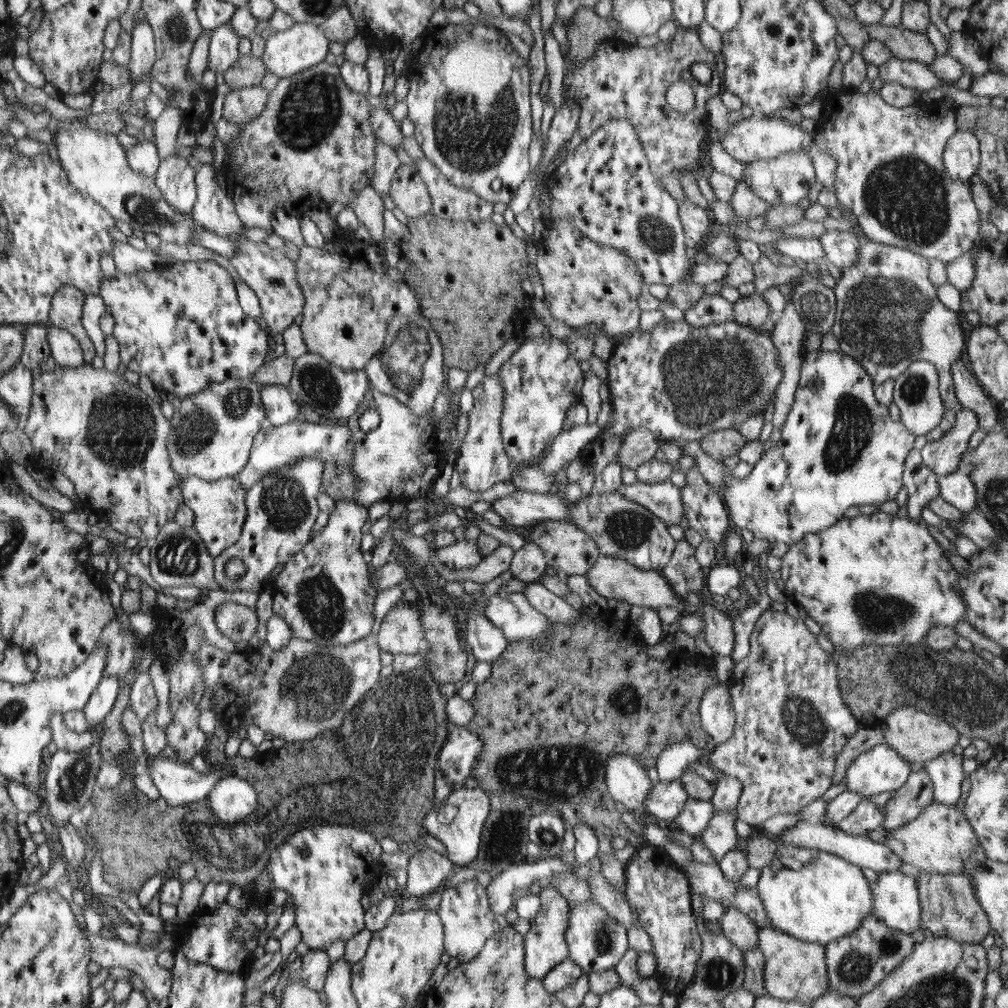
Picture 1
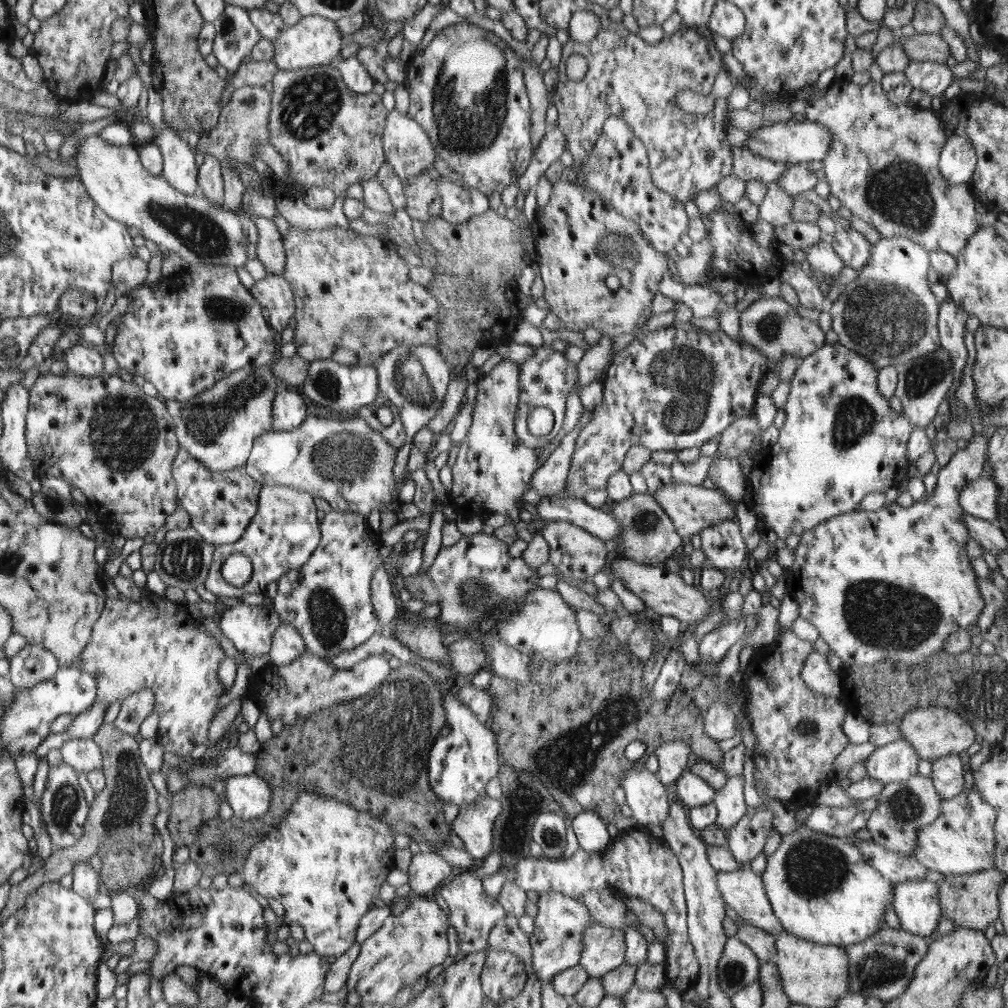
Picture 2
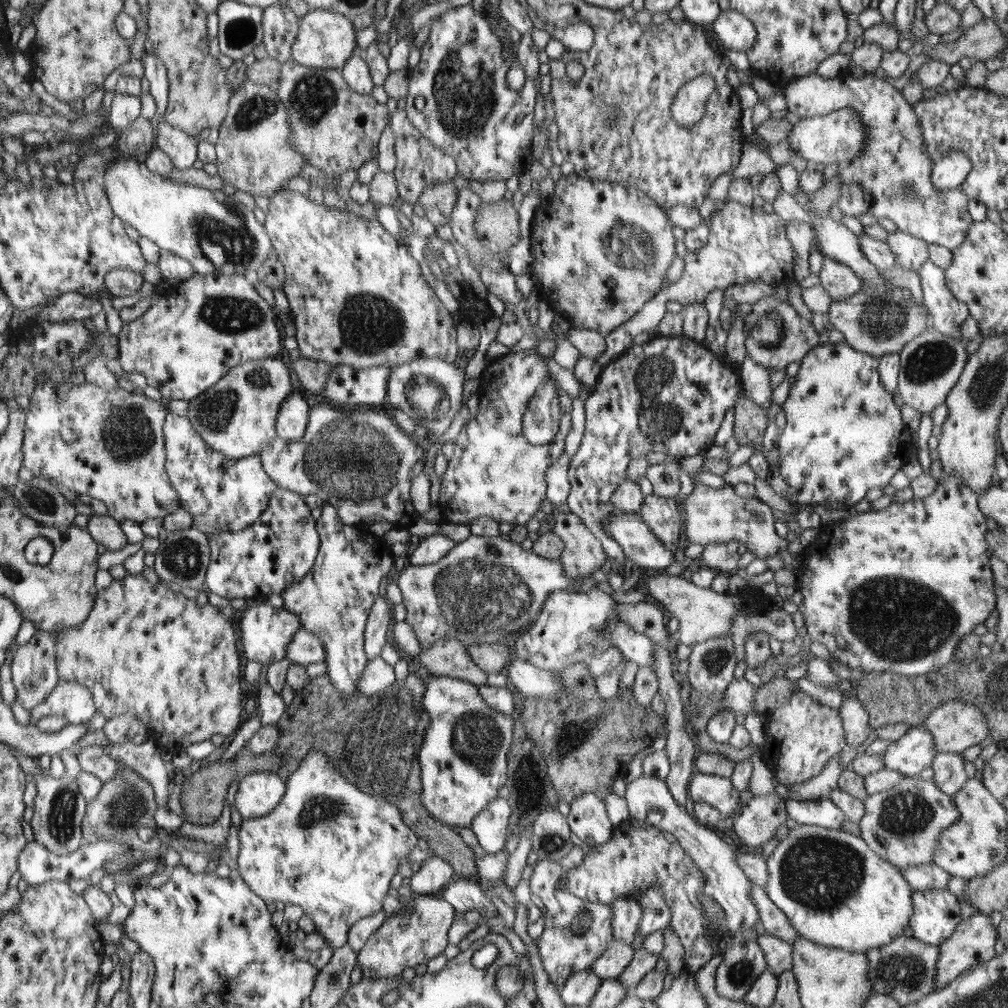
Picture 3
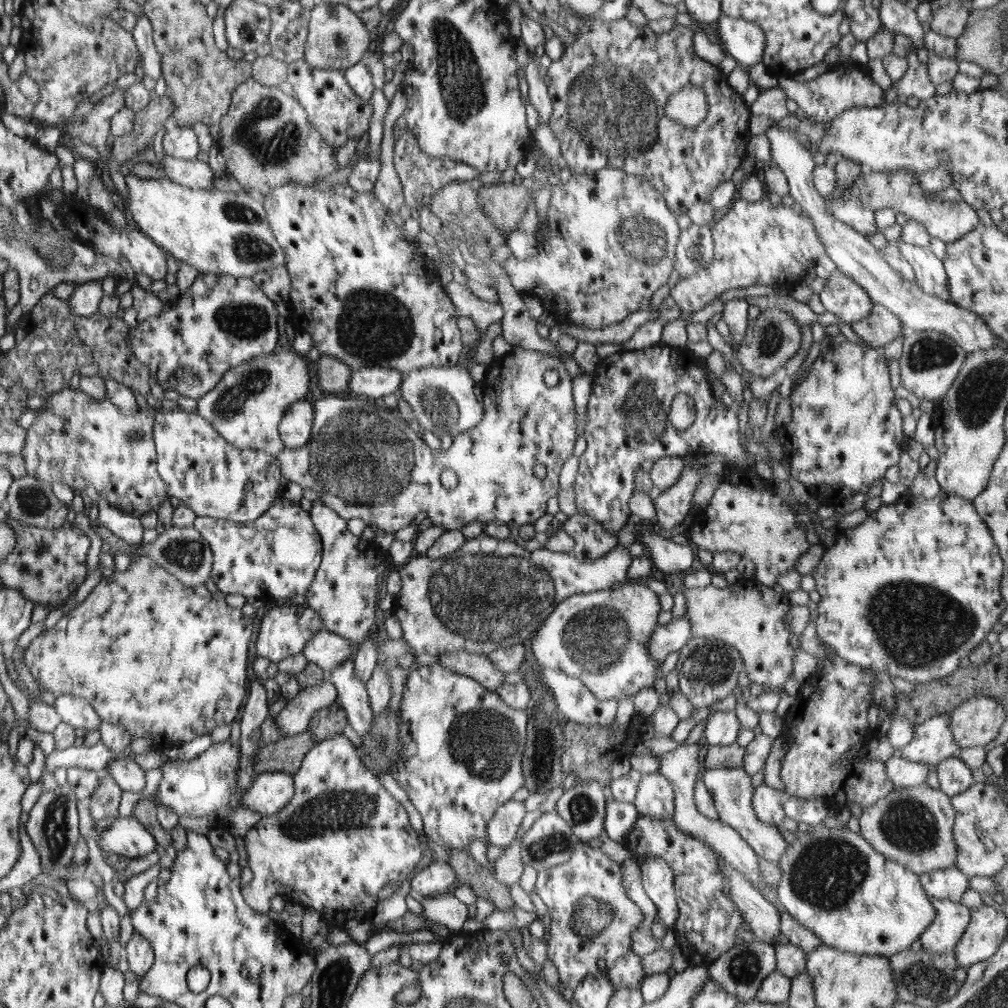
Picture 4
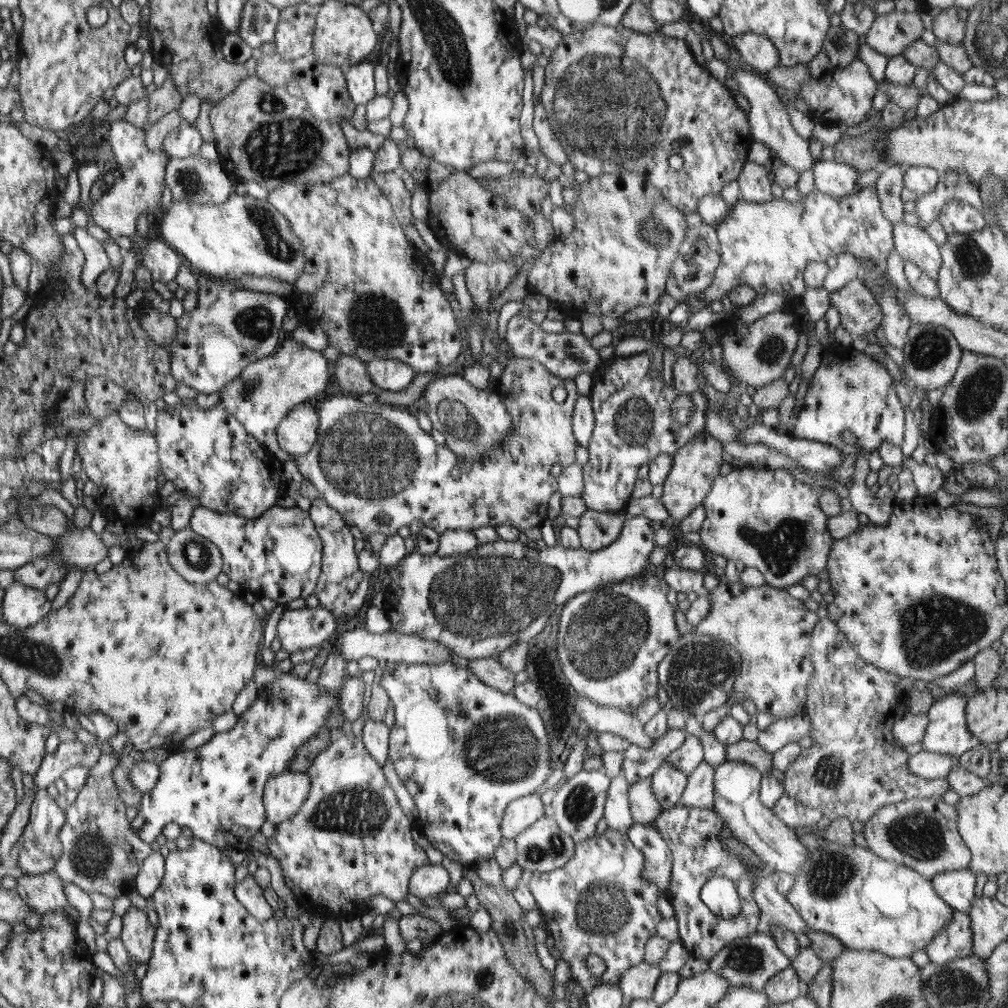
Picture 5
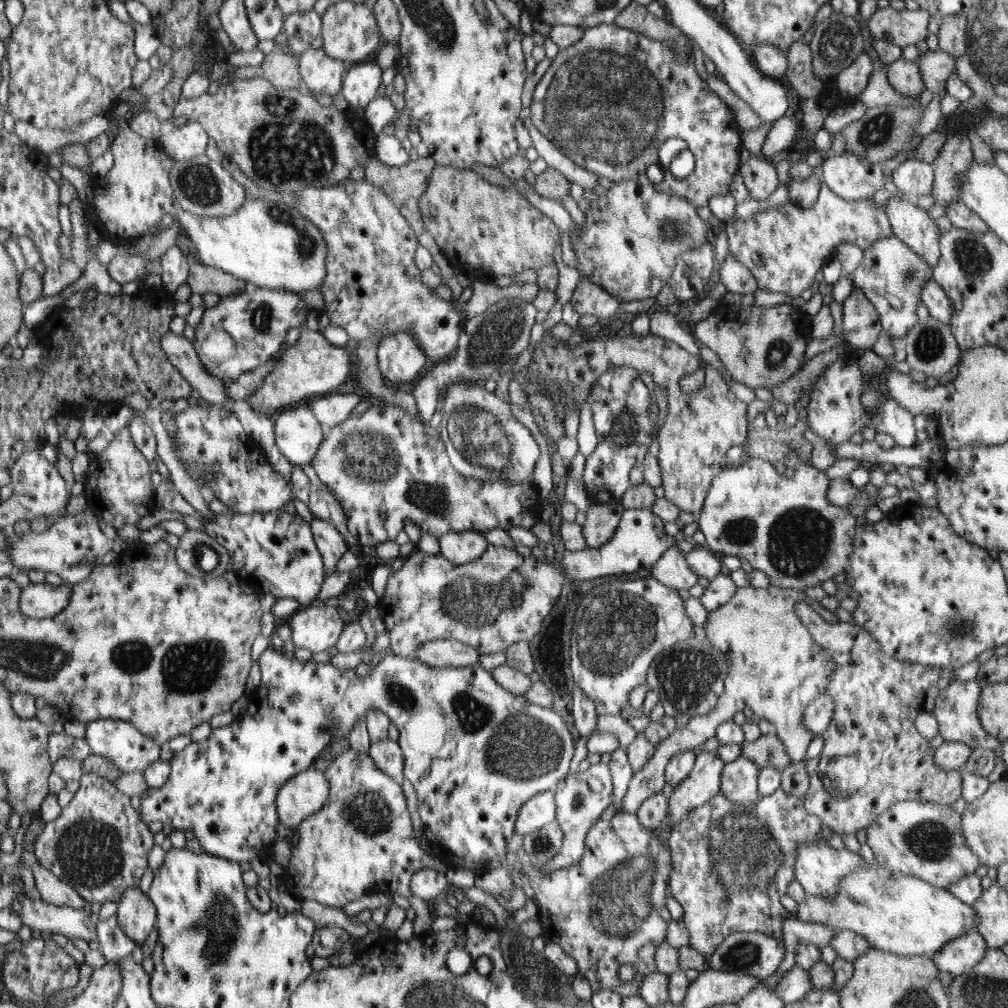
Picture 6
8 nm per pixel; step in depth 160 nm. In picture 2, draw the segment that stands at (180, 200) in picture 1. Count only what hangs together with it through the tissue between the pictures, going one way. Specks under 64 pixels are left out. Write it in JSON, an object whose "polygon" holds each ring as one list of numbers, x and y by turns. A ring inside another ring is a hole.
{"polygon":[[171,127,157,131,154,140,163,156,162,176,174,190,192,196,198,190,198,168,194,164,194,152]]}

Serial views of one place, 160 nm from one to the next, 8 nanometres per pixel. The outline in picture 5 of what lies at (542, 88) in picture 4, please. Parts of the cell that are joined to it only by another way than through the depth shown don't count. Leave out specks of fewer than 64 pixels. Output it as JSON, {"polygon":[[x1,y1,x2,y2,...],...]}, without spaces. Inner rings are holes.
{"polygon":[[535,97,534,102,533,128,538,137,540,150,550,163,554,162,554,164,564,166,564,164,569,161,569,158,562,148,559,138,552,129,552,126,550,126,547,121,547,110,543,108,542,103,536,103]]}

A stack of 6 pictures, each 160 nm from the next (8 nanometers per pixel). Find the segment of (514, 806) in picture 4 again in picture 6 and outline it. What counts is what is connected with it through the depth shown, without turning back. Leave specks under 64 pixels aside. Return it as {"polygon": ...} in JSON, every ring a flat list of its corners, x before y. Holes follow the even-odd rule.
{"polygon":[[553,789,535,795,530,798,530,801,524,803,515,822,515,832,522,835,530,834,556,820,554,794]]}

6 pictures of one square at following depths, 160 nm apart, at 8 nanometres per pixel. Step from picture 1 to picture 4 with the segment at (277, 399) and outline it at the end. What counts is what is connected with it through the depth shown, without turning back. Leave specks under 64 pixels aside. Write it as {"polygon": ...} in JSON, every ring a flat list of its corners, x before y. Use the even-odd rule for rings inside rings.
{"polygon":[[306,400,294,402,281,420,281,437,286,448,296,449,304,446,312,432,312,420,315,420,315,410]]}

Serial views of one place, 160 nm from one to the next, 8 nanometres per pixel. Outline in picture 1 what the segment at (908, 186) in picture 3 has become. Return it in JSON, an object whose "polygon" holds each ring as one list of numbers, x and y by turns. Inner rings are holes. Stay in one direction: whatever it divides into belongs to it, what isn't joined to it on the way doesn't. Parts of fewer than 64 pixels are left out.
{"polygon":[[872,88,868,93,859,93,855,89,853,91,840,90,831,91,824,101,823,112,820,120,817,122,814,140,818,150,825,152,828,156,832,156,836,160,836,179,834,179,834,189,836,189,836,197,838,203,842,207,846,207,862,227,864,235,872,242,884,244,888,246,898,246,904,250,910,250,916,254,920,254,928,260,936,259,944,264,948,264,956,258,966,255,975,246,976,242,981,239,979,236,979,227,981,226,980,214,976,209,976,204,972,201,970,193,970,184,968,181,954,180,950,178,943,165,943,150,945,149,948,139,956,132,957,113,954,110,946,110,946,108,937,108,934,105,924,105,917,103,904,108,898,108,889,105,882,100,876,89]]}

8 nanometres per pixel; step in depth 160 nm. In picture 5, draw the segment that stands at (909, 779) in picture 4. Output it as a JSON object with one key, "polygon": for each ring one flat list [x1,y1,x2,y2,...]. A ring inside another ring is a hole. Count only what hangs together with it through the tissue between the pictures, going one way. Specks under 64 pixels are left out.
{"polygon":[[924,750,910,755,908,766,916,776,944,780,957,761,958,758,952,755]]}

